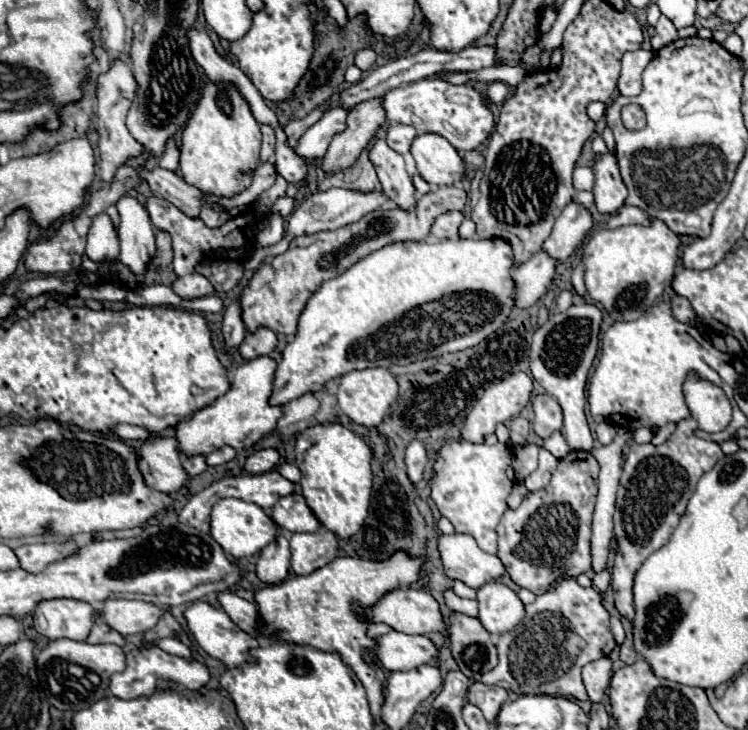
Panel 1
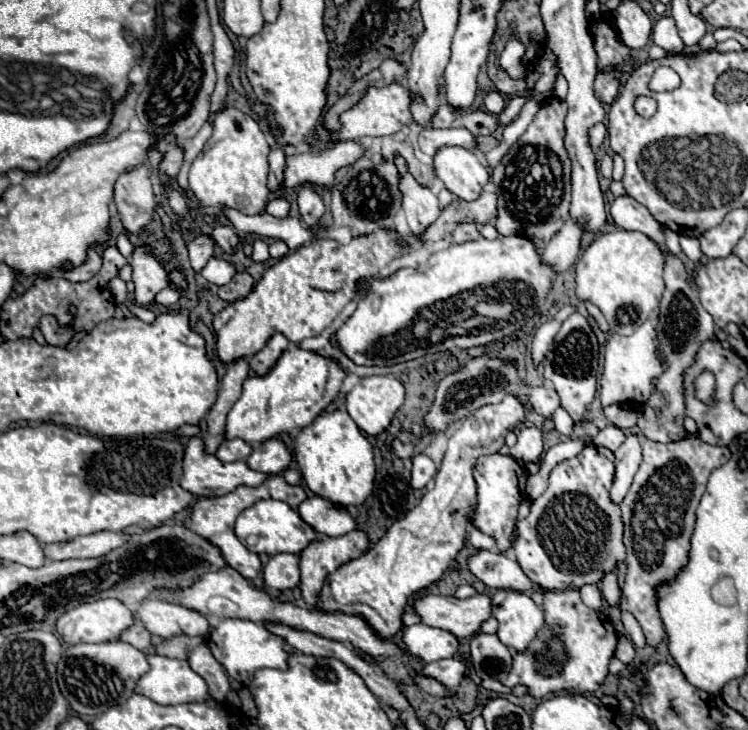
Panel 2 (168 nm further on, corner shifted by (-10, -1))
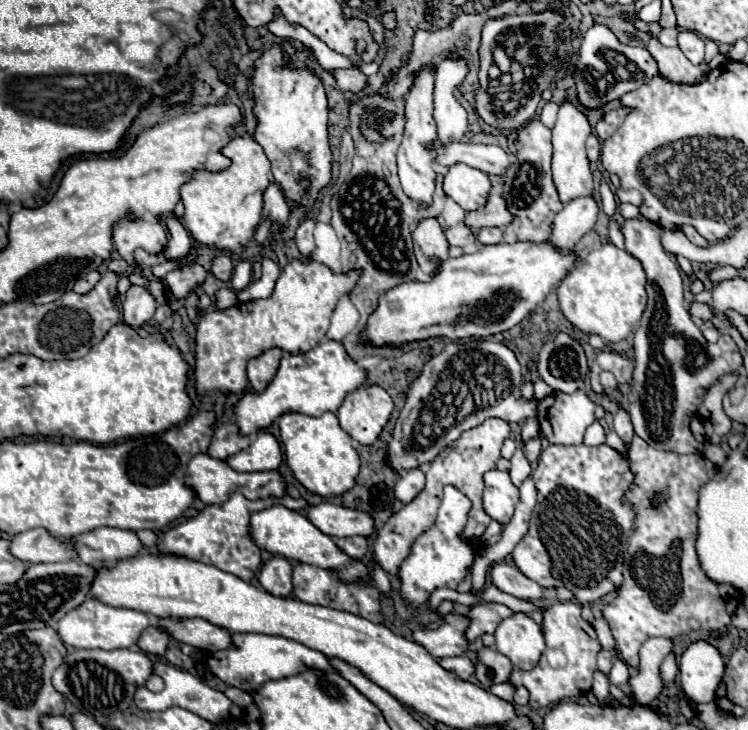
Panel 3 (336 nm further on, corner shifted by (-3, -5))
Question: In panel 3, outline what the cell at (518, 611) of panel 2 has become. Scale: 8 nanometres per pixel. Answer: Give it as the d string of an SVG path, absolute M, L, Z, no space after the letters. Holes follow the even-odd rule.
M514 613L512 617L500 621L494 637L496 649L506 655L518 669L528 671L536 667L544 651L542 627L526 613Z

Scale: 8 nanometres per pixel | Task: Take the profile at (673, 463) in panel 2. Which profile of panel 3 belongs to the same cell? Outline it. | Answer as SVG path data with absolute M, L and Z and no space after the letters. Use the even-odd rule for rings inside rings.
M634 437L628 459L634 483L624 493L624 503L628 503L636 511L636 523L634 533L628 537L628 551L624 555L624 583L618 589L616 599L604 607L604 617L612 629L620 657L628 665L638 665L638 651L648 637L698 637L702 635L702 631L722 629L730 625L732 615L726 607L726 601L720 597L720 587L702 573L694 549L694 541L698 535L698 489L716 473L716 465L702 453L680 455L674 451L658 451L644 443L640 437Z

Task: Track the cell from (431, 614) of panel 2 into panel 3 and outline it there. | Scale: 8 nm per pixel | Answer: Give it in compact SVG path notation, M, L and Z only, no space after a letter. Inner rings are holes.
M476 603L466 613L466 617L470 619L470 625L468 625L464 637L468 641L474 641L482 633L494 633L496 625L502 619L510 617L510 615L512 615L512 609L508 609L506 605L500 605L500 603Z

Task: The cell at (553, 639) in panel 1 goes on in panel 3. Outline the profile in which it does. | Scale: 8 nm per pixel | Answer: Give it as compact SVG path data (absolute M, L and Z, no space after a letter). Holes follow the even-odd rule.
M574 601L568 603L554 603L550 607L542 607L542 627L546 637L546 651L542 653L542 659L532 671L520 671L514 669L508 683L510 685L524 685L530 691L530 707L540 709L548 707L552 703L558 703L560 699L572 699L586 695L592 689L592 675L596 671L596 657L602 651L602 645L596 637L590 637L580 625L584 623L580 615L580 605Z

